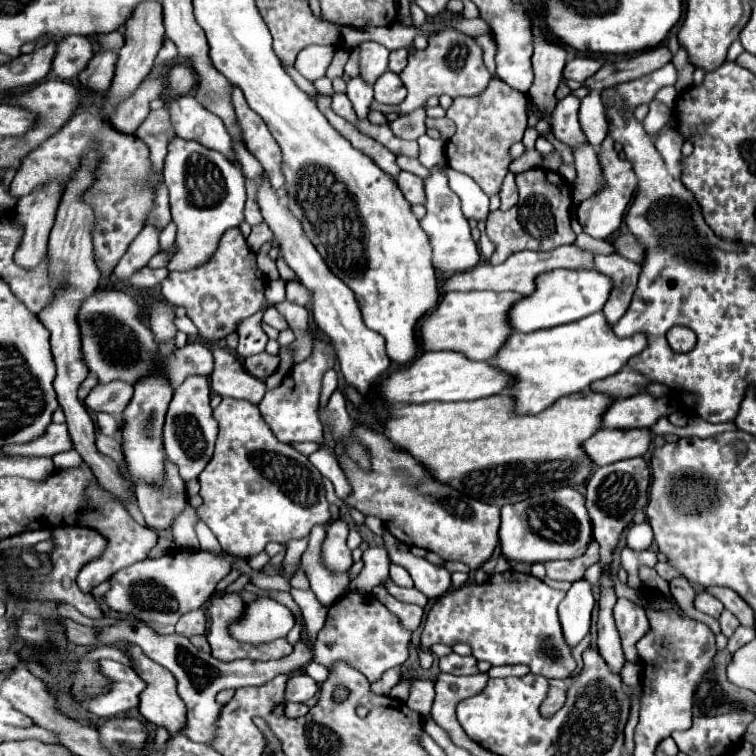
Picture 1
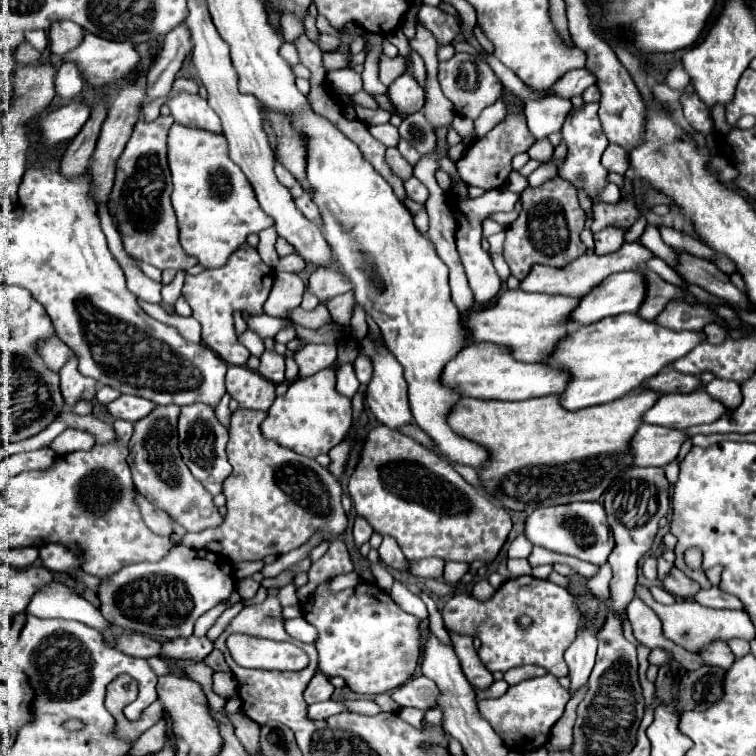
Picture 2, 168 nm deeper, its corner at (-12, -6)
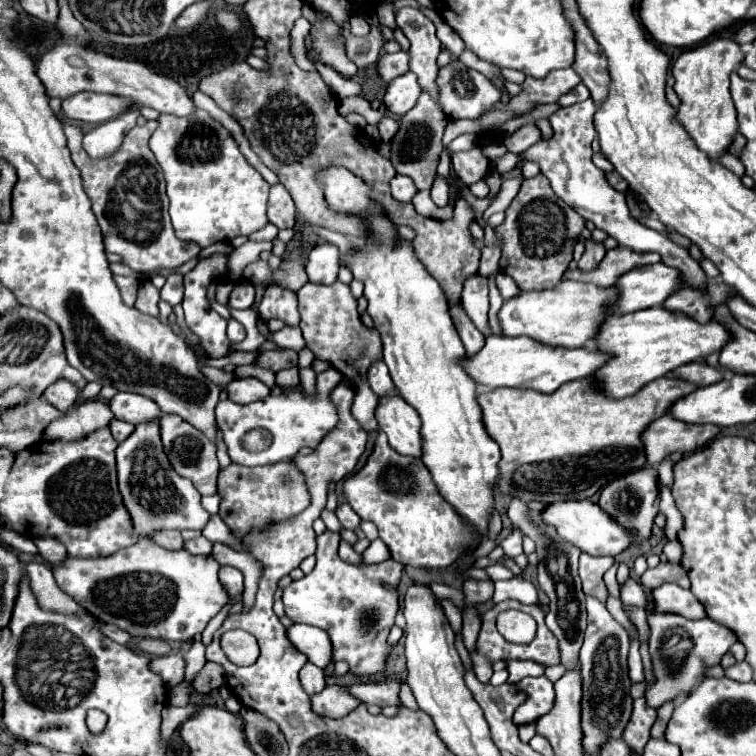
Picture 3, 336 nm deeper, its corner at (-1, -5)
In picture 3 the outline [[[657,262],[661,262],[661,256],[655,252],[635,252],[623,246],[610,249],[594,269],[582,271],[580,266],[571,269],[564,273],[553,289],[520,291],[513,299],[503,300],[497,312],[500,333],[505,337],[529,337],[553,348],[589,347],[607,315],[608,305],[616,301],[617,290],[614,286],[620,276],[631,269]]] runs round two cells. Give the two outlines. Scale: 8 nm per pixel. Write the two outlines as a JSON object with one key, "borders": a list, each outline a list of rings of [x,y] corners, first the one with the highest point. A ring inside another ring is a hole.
{"borders":[[[[618,246],[606,251],[602,261],[589,271],[582,271],[580,266],[567,271],[562,276],[564,281],[577,281],[608,288],[616,285],[621,275],[645,265],[661,262],[661,256],[655,252],[635,252],[629,247]]],[[[564,280],[553,289],[520,291],[513,299],[503,300],[497,312],[500,333],[505,337],[529,337],[553,348],[586,348],[592,345],[599,325],[607,315],[608,305],[613,304],[616,298],[617,290],[614,286],[602,288]]]]}

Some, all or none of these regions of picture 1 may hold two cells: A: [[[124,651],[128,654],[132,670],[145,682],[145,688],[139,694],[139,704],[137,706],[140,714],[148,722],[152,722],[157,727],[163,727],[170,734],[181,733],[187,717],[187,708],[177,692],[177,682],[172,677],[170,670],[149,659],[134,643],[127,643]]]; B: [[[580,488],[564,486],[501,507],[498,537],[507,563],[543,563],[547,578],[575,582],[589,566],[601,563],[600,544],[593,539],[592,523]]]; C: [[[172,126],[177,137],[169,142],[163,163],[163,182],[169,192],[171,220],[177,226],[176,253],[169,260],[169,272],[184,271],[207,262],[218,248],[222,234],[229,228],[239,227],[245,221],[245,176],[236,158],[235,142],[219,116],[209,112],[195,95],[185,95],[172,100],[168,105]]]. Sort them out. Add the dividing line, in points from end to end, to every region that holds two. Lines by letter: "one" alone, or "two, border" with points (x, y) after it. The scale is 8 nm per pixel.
A: one
B: two, border (593, 539), (579, 556), (569, 559), (549, 560), (543, 563)
C: two, border (177, 137), (192, 139), (209, 149), (215, 149), (233, 164), (240, 167)

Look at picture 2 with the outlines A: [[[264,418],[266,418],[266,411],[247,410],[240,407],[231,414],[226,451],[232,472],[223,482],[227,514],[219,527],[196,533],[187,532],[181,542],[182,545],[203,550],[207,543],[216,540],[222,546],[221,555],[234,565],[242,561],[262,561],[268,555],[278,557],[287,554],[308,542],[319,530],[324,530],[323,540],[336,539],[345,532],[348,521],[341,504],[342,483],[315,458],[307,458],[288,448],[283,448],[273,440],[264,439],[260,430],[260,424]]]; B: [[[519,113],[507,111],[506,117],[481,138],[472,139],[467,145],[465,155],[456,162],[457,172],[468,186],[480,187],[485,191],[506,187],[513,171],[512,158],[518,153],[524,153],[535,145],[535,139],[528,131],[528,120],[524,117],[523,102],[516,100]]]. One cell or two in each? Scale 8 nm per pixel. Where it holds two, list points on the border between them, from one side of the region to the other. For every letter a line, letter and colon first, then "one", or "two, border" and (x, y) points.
A: one
B: one

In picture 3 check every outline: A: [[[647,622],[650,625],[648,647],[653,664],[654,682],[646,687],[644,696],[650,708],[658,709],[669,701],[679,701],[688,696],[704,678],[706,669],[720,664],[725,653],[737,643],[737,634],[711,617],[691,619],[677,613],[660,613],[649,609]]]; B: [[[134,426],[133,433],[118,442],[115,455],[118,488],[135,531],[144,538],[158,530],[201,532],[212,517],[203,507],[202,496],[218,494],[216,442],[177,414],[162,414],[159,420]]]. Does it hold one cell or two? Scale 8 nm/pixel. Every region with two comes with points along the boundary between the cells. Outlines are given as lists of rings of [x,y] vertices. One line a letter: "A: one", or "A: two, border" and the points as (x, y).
A: one
B: two, border (158, 420), (160, 438), (166, 457), (181, 476), (191, 481), (201, 496)

